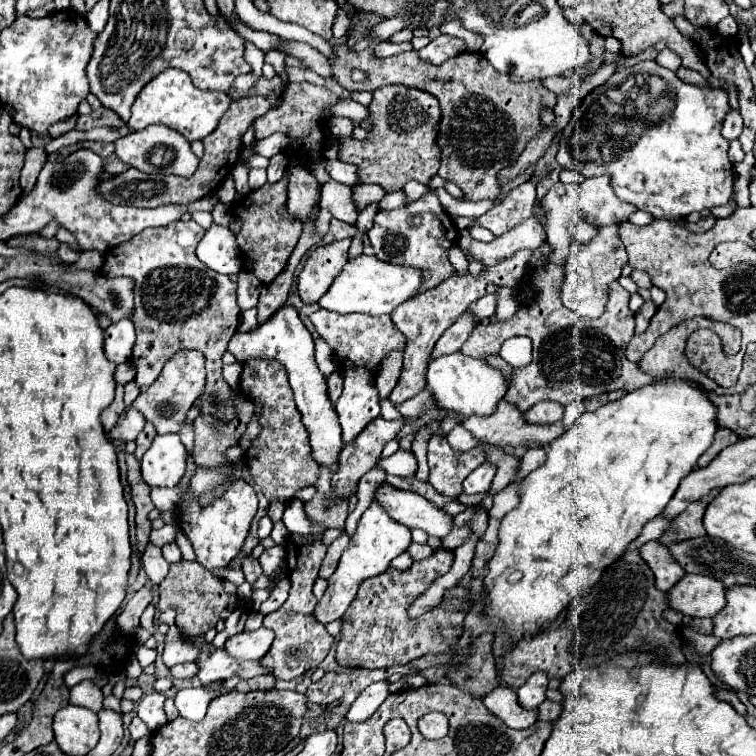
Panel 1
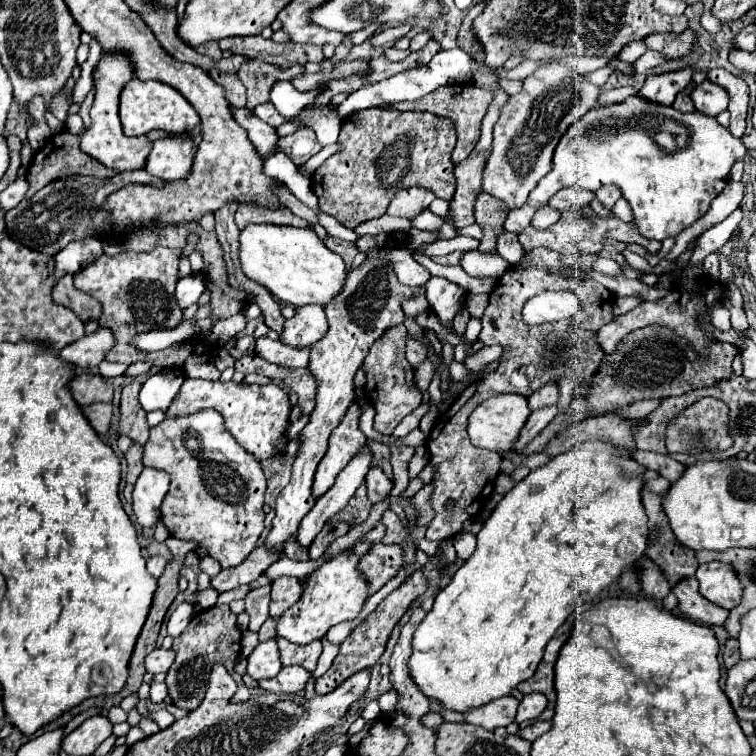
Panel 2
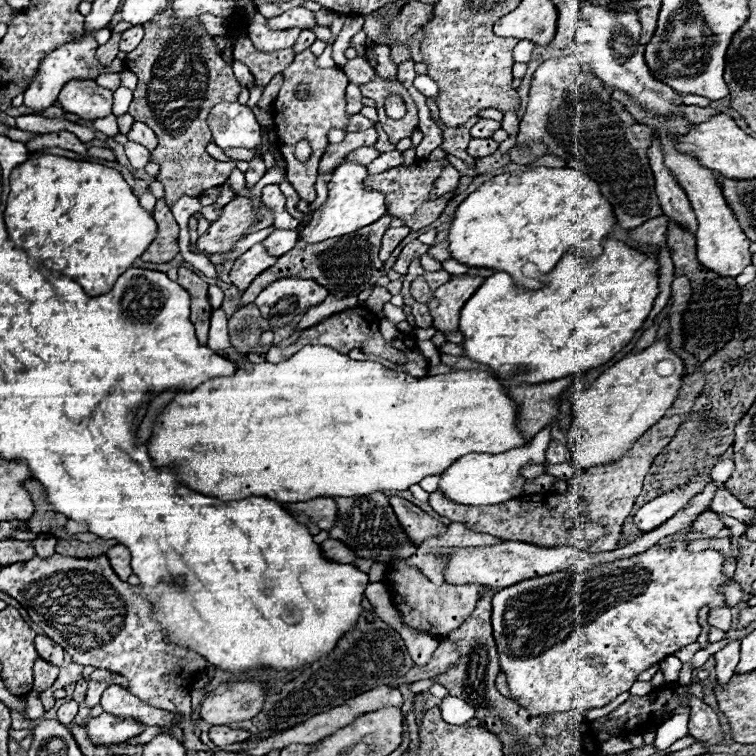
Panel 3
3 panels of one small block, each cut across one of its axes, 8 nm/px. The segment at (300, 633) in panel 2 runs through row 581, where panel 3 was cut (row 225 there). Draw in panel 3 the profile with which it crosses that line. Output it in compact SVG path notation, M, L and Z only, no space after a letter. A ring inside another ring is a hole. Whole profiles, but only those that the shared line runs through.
M358 162L342 164L334 170L332 180L328 182L328 200L322 204L316 212L312 212L312 220L300 230L300 240L306 240L310 244L336 238L342 234L350 234L358 228L364 228L372 222L376 222L380 216L386 214L384 194L378 190L364 188L364 180L368 178L368 168Z

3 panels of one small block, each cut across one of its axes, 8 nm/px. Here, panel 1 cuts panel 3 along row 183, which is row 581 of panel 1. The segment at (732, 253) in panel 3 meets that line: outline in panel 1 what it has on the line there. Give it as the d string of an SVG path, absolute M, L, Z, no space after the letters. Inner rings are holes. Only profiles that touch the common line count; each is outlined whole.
M686 574L666 592L666 600L682 614L712 618L724 608L724 584L704 574Z

